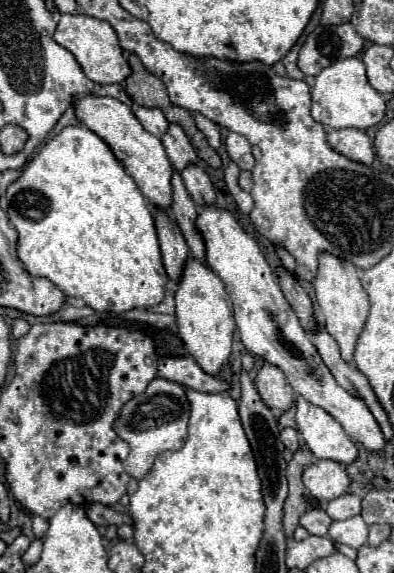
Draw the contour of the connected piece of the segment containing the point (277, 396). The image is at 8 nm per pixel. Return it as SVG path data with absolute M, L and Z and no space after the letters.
M263 364L257 372L257 390L269 408L283 412L293 406L295 392L287 382L285 374L273 364Z

